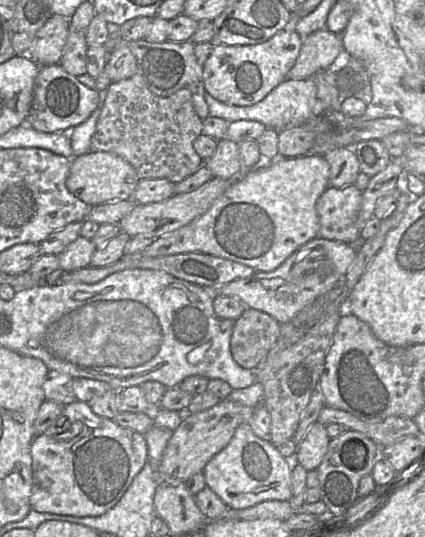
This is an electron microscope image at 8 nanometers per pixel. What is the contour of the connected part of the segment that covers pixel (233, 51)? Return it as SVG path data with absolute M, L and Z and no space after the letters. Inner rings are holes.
M292 27L278 31L267 41L254 45L216 45L203 64L205 91L224 104L251 106L264 99L287 78L301 46L301 37Z

